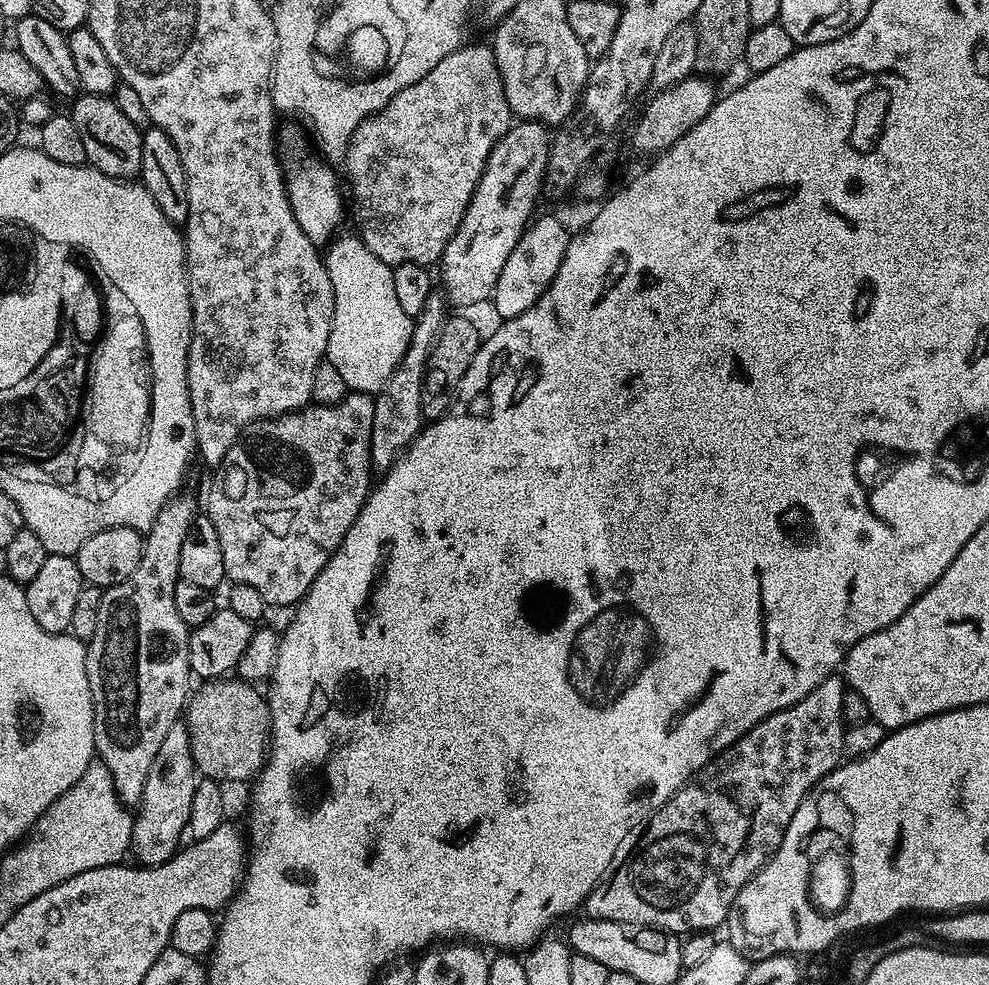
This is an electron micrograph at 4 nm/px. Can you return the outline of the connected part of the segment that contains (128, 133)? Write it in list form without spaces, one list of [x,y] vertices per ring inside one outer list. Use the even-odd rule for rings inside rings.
[[[81,94],[71,101],[70,115],[86,149],[91,167],[117,178],[139,177],[142,166],[142,132],[118,110],[112,96]]]

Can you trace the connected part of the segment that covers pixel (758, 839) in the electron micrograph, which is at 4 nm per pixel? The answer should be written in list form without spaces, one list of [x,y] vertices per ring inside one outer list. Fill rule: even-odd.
[[[843,675],[826,677],[793,708],[783,708],[770,714],[730,747],[723,748],[706,766],[698,769],[692,779],[652,813],[639,833],[640,841],[632,857],[589,894],[587,915],[594,920],[662,928],[673,934],[712,932],[719,924],[721,927],[727,921],[738,890],[742,890],[753,874],[776,855],[790,826],[790,818],[794,818],[804,797],[823,776],[829,776],[835,768],[839,768],[845,759],[846,725],[842,714],[845,691]]]

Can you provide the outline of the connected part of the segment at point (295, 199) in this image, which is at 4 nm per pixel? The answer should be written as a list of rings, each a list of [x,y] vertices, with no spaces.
[[[288,122],[285,128],[283,125],[279,129],[278,155],[284,174],[284,188],[288,192],[290,210],[294,218],[298,218],[298,226],[302,226],[310,242],[318,246],[327,245],[341,231],[340,223],[344,220],[344,212],[346,216],[346,200],[345,197],[344,200],[340,197],[340,184],[336,181],[335,170],[332,169],[335,167],[313,151],[305,129],[296,122]]]

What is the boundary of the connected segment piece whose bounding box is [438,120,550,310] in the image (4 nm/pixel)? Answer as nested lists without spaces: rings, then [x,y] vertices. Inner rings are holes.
[[[520,120],[494,146],[470,206],[438,261],[438,280],[444,283],[443,295],[449,305],[457,304],[460,307],[457,309],[468,310],[464,308],[472,308],[483,300],[485,303],[491,297],[498,274],[502,274],[502,266],[510,258],[510,250],[518,246],[518,238],[522,238],[537,211],[536,199],[544,192],[549,143],[549,125]]]

